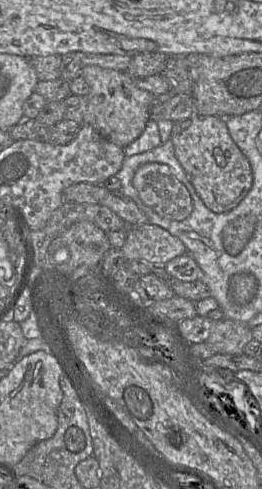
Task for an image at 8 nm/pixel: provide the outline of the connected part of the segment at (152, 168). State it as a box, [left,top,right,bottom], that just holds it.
[133,164,193,221]

